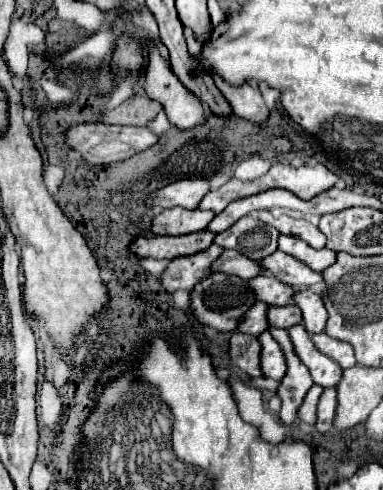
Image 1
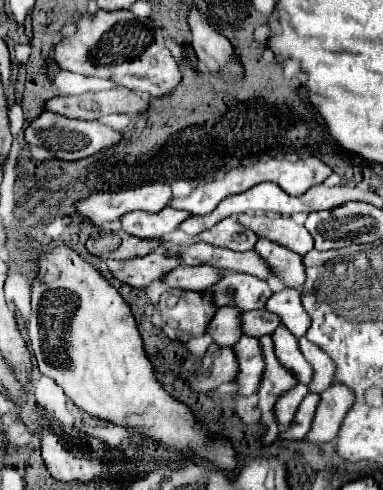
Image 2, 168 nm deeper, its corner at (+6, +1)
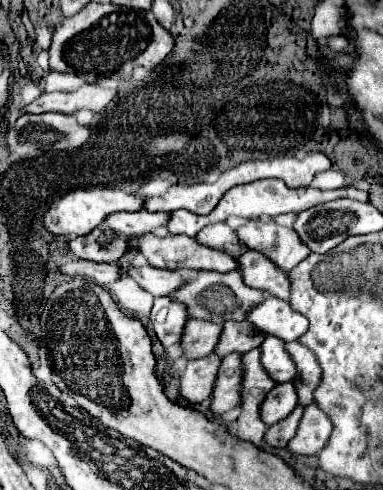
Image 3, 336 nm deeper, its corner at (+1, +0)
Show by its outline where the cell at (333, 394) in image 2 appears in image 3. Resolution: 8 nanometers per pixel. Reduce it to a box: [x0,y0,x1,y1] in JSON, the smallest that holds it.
[287,404,333,456]

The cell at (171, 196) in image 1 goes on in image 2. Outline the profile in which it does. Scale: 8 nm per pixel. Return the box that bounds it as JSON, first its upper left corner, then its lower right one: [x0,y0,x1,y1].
[78,183,172,225]

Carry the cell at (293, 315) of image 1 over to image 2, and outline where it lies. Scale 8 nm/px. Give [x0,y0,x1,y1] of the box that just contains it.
[242,309,280,337]

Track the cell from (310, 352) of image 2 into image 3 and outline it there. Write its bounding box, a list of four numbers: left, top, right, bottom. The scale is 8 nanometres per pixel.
[285,342,321,406]

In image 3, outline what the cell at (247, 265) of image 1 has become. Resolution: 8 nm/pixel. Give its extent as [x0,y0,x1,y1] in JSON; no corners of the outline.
[127,266,183,296]

